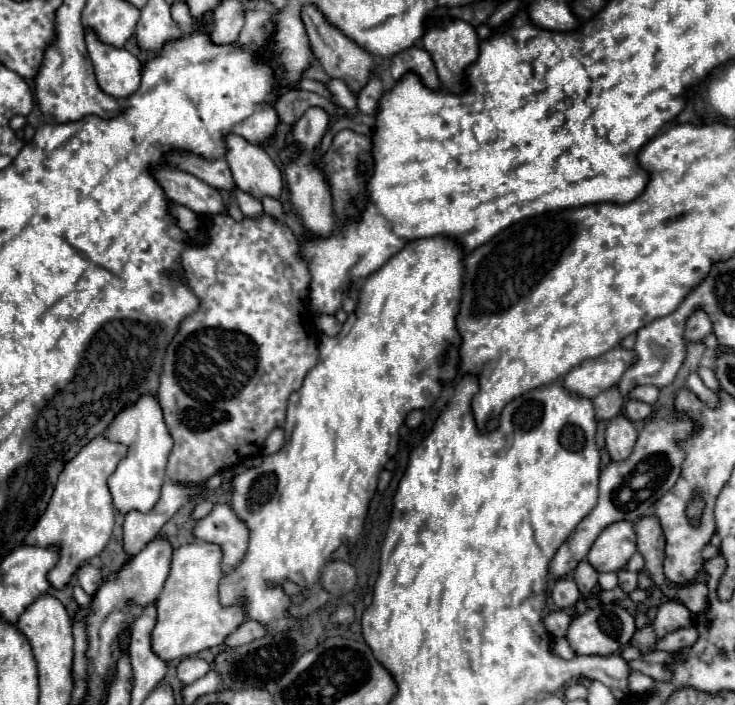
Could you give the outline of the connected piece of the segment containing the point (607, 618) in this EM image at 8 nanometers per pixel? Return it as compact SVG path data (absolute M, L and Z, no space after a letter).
M612 602L612 604L600 604L598 608L592 608L586 614L574 618L566 638L572 650L580 656L610 656L624 650L630 644L630 638L634 636L634 632L636 632L636 626L634 626L632 614L626 612L620 604Z

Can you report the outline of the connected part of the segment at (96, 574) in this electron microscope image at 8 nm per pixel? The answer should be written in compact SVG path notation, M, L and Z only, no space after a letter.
M84 564L78 572L76 572L76 578L78 578L78 584L84 588L84 592L88 592L90 596L98 590L98 586L102 584L102 574L96 566L92 564Z

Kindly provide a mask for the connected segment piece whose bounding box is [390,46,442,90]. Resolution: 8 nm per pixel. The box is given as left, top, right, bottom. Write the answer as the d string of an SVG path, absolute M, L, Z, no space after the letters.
M414 46L410 50L404 50L404 52L396 54L390 60L390 72L392 72L394 80L400 80L406 74L416 74L426 88L430 88L430 90L440 90L442 88L430 54L420 46Z

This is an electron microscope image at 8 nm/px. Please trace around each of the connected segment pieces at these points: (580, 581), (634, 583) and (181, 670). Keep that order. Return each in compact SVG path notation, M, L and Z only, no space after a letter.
M584 560L574 570L574 580L576 580L578 590L582 592L582 596L588 596L594 590L594 586L598 584L598 572Z
M622 568L622 570L618 572L618 586L620 586L626 594L630 594L632 590L636 590L636 588L638 588L638 572L630 572L630 570Z
M190 656L190 658L184 658L180 664L178 664L178 678L184 682L184 684L192 684L194 680L202 678L206 672L210 670L210 664L198 656Z

